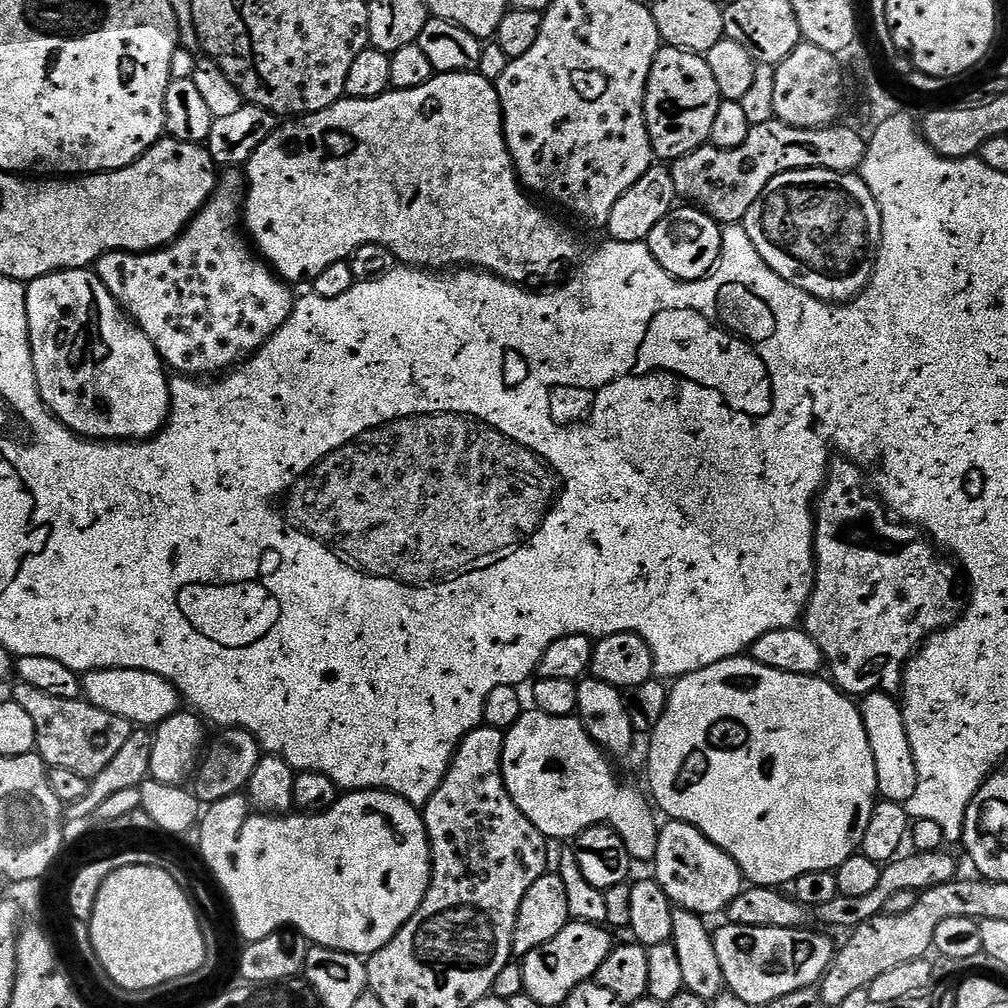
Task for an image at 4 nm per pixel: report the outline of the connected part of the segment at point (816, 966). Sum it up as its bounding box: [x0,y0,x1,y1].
[712,923,834,1006]

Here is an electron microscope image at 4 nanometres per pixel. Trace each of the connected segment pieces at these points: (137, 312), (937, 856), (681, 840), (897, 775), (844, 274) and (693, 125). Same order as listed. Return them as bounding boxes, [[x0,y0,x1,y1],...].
[[94,170,293,378],[818,850,957,930],[654,820,746,918],[858,692,918,805],[742,168,882,304],[644,46,721,162]]

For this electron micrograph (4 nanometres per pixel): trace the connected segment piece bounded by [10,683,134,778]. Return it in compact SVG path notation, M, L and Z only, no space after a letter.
M21 683L15 687L10 692L10 699L30 714L36 731L36 751L49 769L70 770L87 778L102 774L102 770L106 770L106 766L110 766L111 760L117 756L118 750L126 746L126 738L133 734L133 725L126 718L106 714L106 710L98 710L98 706L89 704L83 698L54 698L50 694L42 694L42 690L34 690L34 686Z

